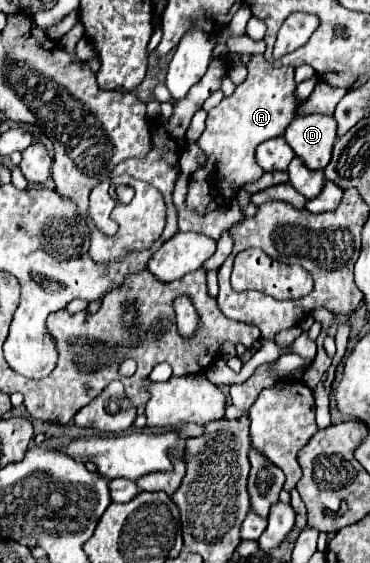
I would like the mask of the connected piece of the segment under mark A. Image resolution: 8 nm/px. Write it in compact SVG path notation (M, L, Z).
M255 55L247 69L249 75L241 85L237 85L235 93L209 111L205 131L197 141L207 155L207 163L197 169L189 181L187 207L201 215L217 209L209 207L215 201L223 199L227 205L245 183L257 181L263 175L263 169L255 161L257 145L281 137L301 105L295 97L297 83L293 81L293 67L273 67L263 59L263 55Z

